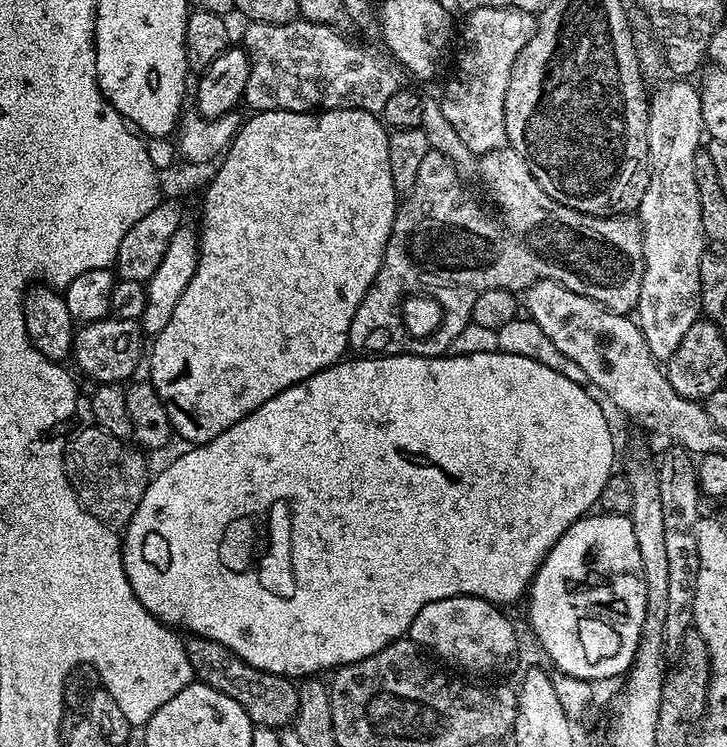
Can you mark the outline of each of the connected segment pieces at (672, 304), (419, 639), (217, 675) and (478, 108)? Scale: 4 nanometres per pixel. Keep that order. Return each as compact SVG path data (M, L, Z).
M672 78L669 81L669 84L662 85L653 96L652 93L650 96L650 103L648 105L648 185L642 194L638 209L638 216L642 221L644 230L644 273L642 274L642 282L640 283L638 302L634 309L634 319L640 326L640 333L644 335L644 341L650 350L650 354L657 362L667 362L672 357L674 350L678 348L678 342L682 342L686 330L690 330L690 326L698 318L700 263L702 262L702 254L706 251L706 237L702 230L702 202L698 202L698 182L694 182L694 154L696 153L696 149L701 147L702 140L700 140L700 136L703 137L705 135L700 94L697 85L689 82L687 79Z
M477 596L442 598L422 606L422 610L414 614L407 639L413 640L425 653L444 660L442 662L457 673L492 678L516 656L516 628L504 612L507 611L503 607Z
M189 635L184 640L184 649L192 667L193 677L238 702L252 719L253 725L283 730L295 721L298 688L289 677L258 670L242 658L238 658L238 654L234 654L234 650L230 650L225 644L219 644L205 636Z
M483 8L467 13L464 24L464 49L456 60L456 73L448 80L444 96L439 97L442 114L473 154L493 152L505 147L506 86L510 70L536 29L536 16L517 8Z

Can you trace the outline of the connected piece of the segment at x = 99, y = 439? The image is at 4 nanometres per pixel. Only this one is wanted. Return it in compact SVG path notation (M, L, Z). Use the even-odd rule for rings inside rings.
M89 426L67 441L64 472L81 505L109 528L120 530L128 525L134 510L138 510L138 502L142 502L142 494L146 494L150 471L143 455L145 453L128 440L120 440L101 428Z

